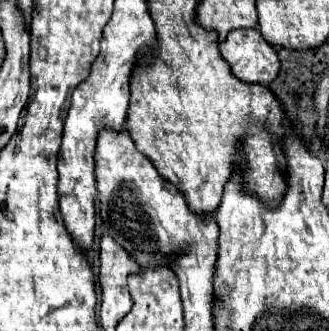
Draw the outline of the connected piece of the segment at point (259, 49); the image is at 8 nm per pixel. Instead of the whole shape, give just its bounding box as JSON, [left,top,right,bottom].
[220,29,280,85]

